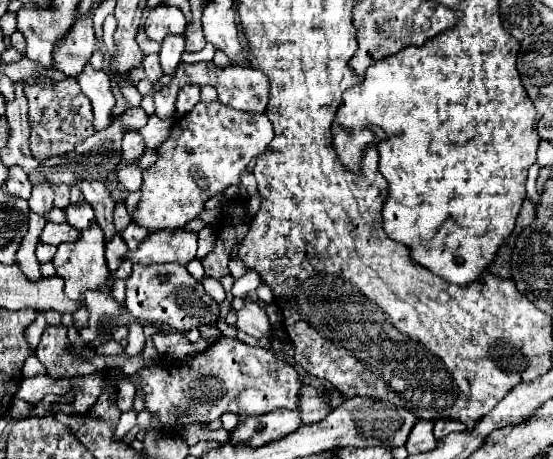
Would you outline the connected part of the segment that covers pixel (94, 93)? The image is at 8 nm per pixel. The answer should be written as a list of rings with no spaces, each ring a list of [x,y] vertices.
[[[90,64],[78,74],[82,92],[90,98],[94,108],[94,128],[102,130],[110,126],[110,110],[114,108],[114,96],[110,94],[110,78],[104,70],[96,70]]]

